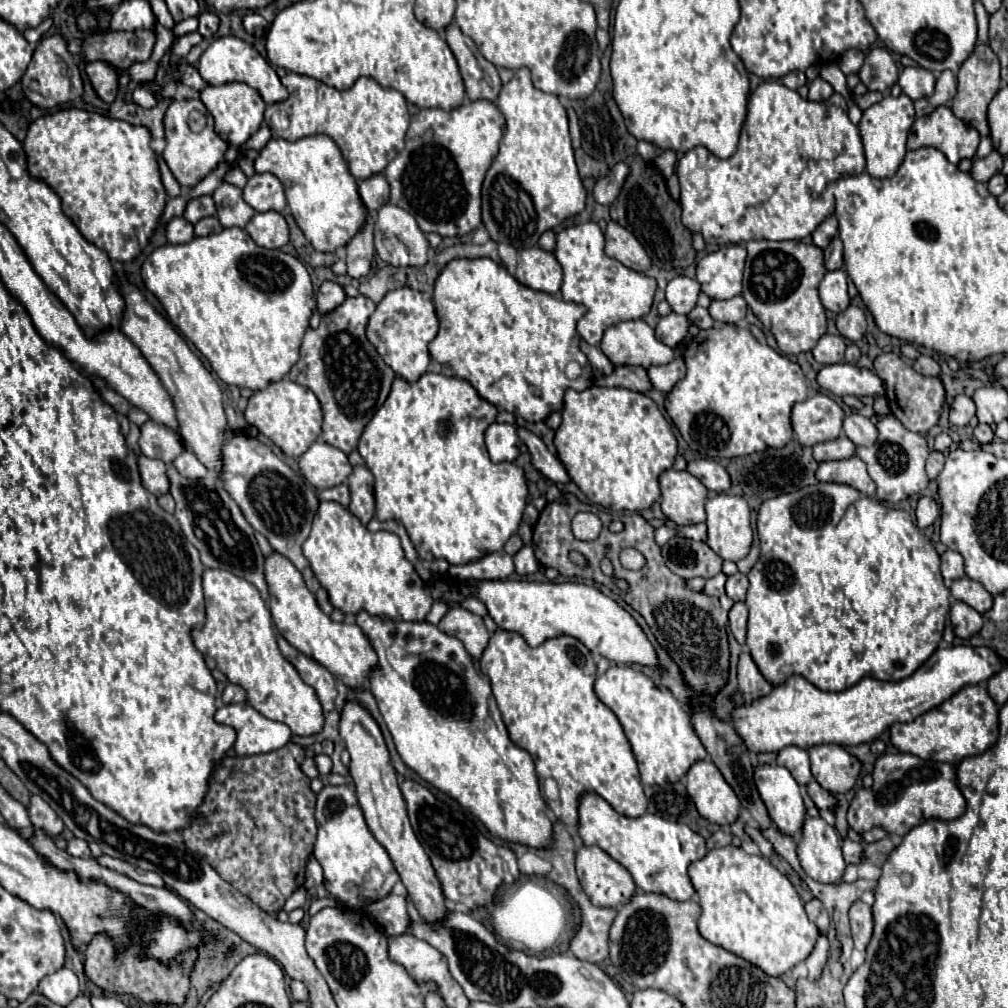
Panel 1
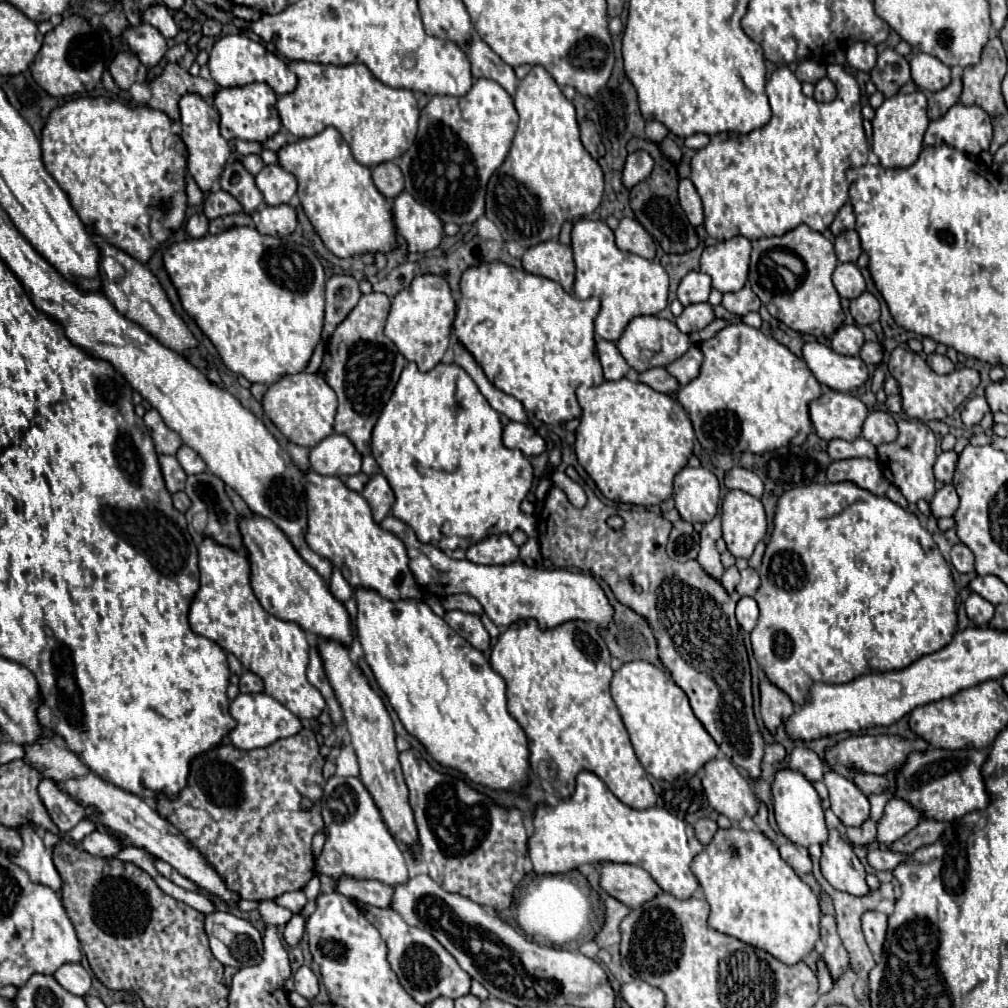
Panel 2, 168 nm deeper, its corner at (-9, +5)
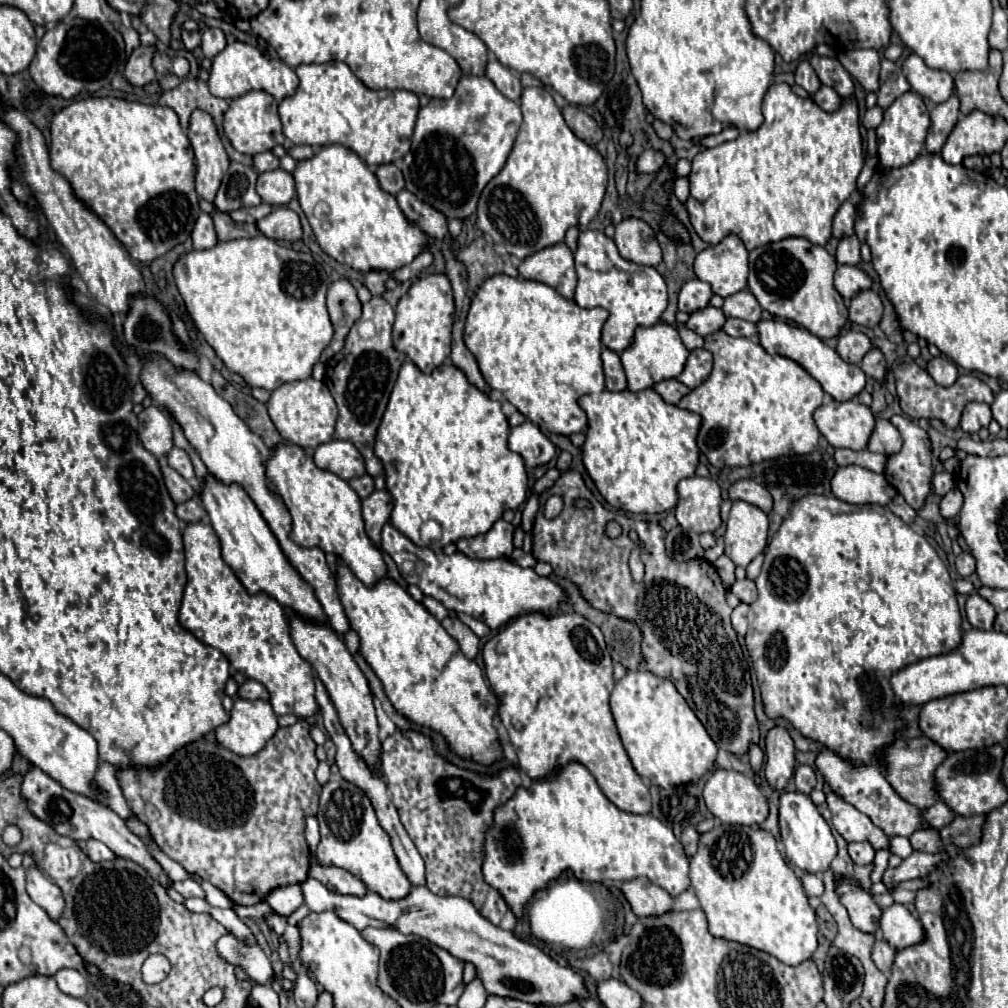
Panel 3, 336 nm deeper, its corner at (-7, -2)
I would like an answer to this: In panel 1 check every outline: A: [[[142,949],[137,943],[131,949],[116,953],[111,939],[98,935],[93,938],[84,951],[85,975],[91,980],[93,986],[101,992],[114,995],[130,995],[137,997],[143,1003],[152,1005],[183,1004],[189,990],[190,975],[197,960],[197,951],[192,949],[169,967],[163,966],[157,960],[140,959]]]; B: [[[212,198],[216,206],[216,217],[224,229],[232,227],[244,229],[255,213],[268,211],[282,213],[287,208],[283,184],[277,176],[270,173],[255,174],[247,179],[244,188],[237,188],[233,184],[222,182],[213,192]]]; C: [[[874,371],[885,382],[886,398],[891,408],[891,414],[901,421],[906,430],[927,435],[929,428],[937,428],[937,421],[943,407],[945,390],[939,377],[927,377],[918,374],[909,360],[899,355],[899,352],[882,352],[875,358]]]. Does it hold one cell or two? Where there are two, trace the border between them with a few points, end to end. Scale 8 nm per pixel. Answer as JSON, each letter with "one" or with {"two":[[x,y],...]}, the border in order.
{"A":"one","B":{"two":[[242,188],[244,201],[255,212]]},"C":"one"}

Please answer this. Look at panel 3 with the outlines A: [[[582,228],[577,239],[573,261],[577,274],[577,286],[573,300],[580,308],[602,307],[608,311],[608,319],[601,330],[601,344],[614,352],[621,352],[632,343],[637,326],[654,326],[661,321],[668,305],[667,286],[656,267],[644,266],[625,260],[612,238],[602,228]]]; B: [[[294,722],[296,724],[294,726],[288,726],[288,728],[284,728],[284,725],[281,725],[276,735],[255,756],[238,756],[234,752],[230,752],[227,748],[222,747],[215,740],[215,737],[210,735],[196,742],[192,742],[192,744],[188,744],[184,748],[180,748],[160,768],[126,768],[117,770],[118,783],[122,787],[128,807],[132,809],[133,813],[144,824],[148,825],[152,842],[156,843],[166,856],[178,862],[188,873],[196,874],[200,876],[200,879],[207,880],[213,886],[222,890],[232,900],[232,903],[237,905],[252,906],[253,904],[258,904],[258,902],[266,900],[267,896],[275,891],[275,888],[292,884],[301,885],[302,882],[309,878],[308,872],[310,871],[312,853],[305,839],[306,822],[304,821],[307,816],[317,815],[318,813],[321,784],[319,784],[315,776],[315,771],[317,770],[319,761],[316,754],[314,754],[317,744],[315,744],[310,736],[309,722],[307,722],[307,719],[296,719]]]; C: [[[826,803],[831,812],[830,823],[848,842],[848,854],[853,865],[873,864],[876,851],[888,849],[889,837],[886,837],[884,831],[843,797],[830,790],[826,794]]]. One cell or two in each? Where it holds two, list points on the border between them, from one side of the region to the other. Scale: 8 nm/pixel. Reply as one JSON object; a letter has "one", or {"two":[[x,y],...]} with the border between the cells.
{"A":"one","B":"one","C":{"two":[[848,843],[850,841],[867,841],[875,851]]}}

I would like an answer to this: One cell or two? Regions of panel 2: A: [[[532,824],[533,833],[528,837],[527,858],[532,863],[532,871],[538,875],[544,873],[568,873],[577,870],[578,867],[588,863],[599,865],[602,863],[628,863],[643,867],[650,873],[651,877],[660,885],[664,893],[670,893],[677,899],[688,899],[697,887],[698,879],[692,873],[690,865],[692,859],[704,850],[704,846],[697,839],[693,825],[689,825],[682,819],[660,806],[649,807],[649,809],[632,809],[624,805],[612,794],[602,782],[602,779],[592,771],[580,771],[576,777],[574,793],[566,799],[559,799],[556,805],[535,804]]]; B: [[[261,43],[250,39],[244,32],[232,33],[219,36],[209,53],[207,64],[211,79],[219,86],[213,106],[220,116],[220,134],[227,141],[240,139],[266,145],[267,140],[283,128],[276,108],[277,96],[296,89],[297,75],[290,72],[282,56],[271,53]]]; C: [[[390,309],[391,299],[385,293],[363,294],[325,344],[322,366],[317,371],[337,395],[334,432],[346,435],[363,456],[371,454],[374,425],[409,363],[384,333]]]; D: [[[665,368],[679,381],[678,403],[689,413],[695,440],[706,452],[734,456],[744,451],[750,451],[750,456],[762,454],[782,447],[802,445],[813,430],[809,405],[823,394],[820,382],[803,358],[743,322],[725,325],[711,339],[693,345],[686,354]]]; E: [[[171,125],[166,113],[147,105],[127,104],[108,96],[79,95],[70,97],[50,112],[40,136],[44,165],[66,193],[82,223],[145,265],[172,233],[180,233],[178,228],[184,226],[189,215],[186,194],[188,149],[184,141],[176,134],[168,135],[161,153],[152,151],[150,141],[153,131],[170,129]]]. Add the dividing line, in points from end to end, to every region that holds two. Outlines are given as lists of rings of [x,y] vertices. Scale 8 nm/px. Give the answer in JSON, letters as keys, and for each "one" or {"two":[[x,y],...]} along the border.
{"A":"one","B":{"two":[[219,88],[241,86],[250,82],[261,81],[265,82],[276,96]]},"C":"one","D":{"two":[[698,345],[702,356],[699,372],[694,378],[681,386]]},"E":"one"}

